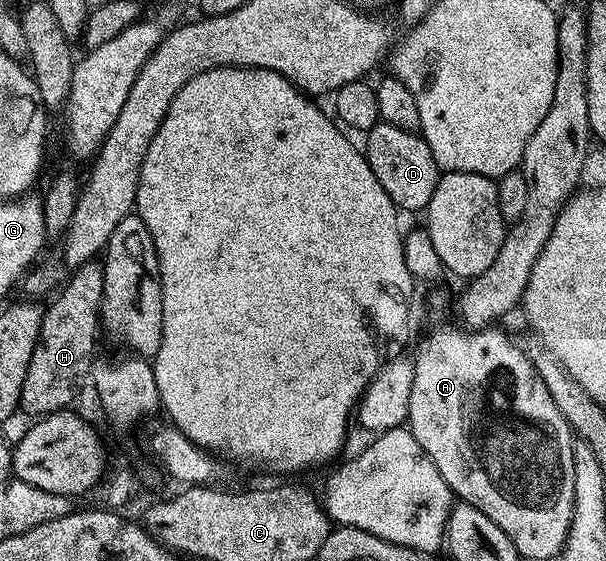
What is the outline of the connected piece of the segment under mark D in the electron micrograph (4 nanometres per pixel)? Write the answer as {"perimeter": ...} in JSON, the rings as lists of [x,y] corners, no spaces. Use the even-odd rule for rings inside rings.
{"perimeter":[[[379,120],[365,134],[364,141],[366,161],[372,167],[372,175],[380,179],[380,187],[388,191],[388,199],[392,199],[395,207],[399,210],[425,210],[436,191],[440,176],[436,159],[432,159],[432,147],[428,147],[426,140],[418,133],[400,131],[400,127],[392,127],[392,123]]]}

